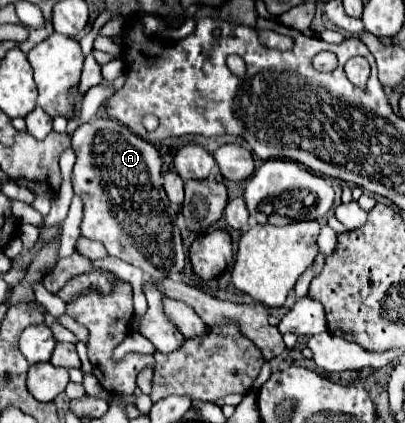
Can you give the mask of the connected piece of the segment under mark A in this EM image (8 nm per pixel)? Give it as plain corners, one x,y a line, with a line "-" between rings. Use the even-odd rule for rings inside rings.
93,119
81,125
73,133
73,151
77,155
73,167
73,191
83,199
83,221
79,225
81,235
93,241
101,241
109,255
143,269
147,277
163,279
173,271
181,271
185,265
185,253
181,235
175,227
177,213
171,209
171,203
161,185
159,151
113,119

